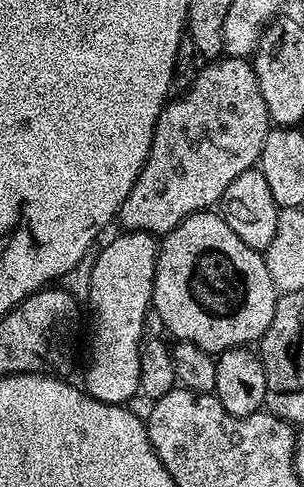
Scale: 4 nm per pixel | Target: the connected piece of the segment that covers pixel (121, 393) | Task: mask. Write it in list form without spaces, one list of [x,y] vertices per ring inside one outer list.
[[[124,231],[100,254],[88,273],[88,305],[92,308],[92,354],[88,357],[88,374],[82,380],[83,388],[96,401],[124,405],[140,392],[140,347],[145,340],[144,320],[152,309],[152,280],[156,270],[158,241],[151,233]]]

